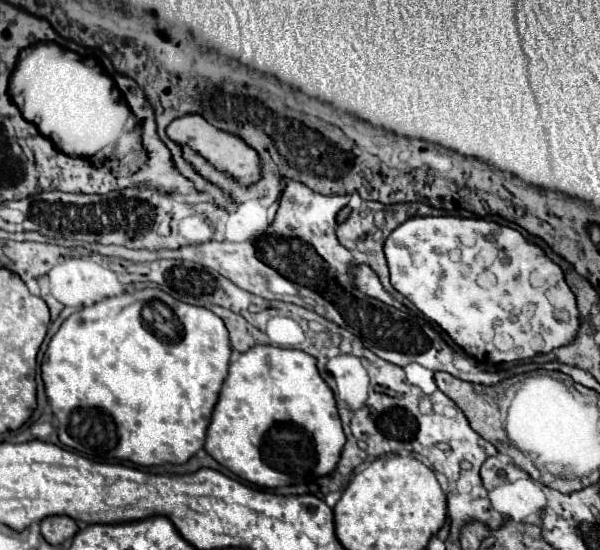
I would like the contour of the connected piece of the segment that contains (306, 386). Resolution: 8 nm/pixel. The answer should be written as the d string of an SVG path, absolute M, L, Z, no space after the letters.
M253 346L229 366L229 374L223 382L207 428L205 450L241 480L263 488L279 488L327 476L337 466L343 444L345 432L341 428L333 392L319 376L313 356L293 348Z

